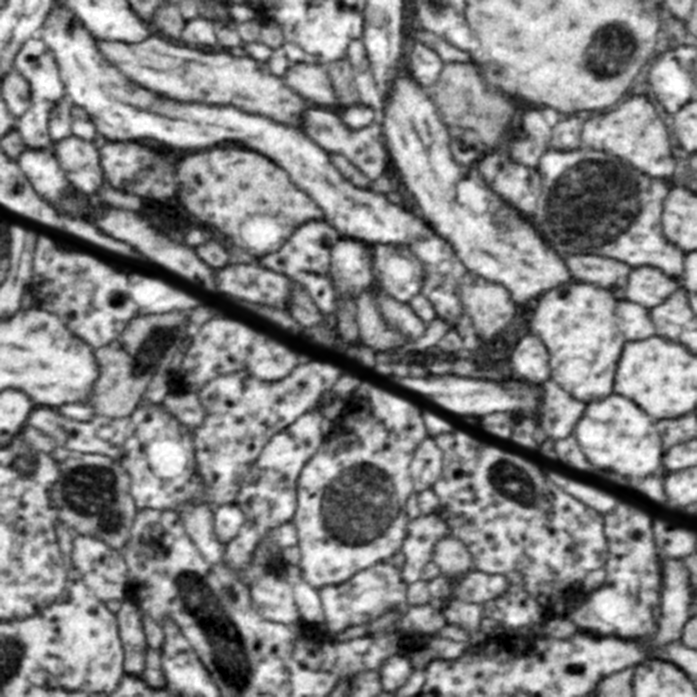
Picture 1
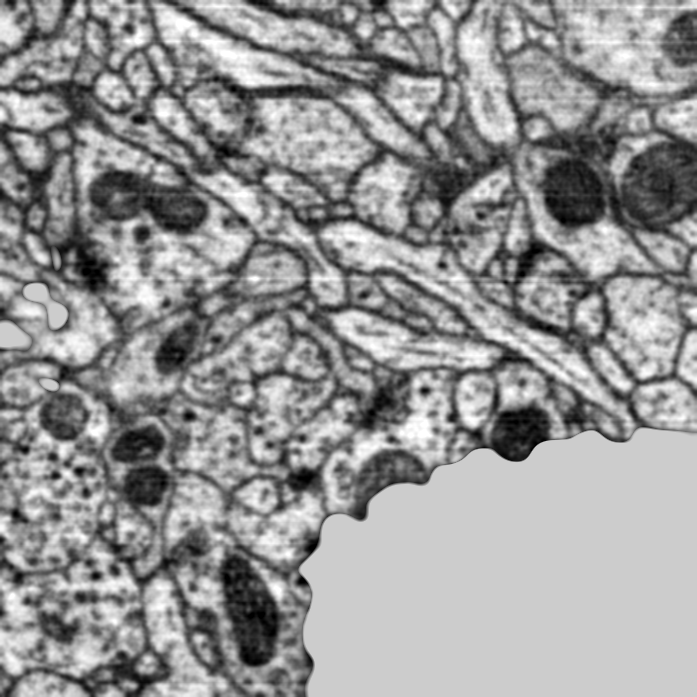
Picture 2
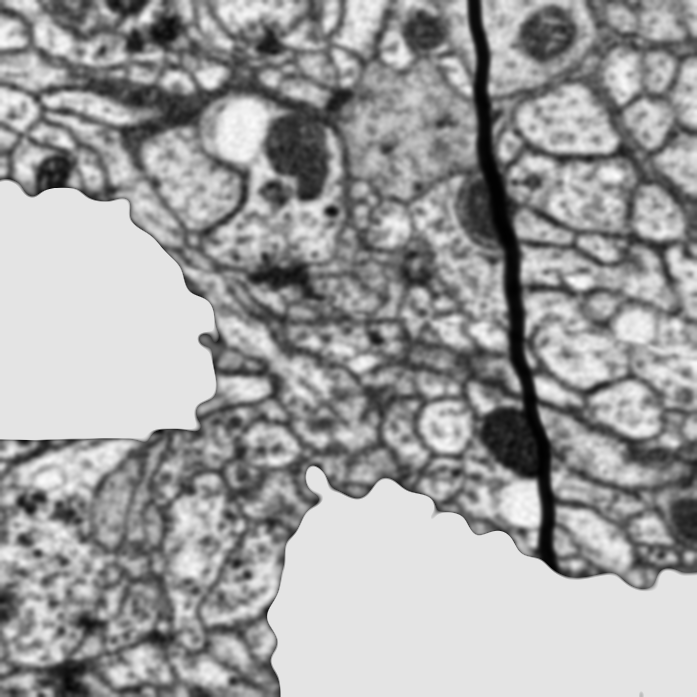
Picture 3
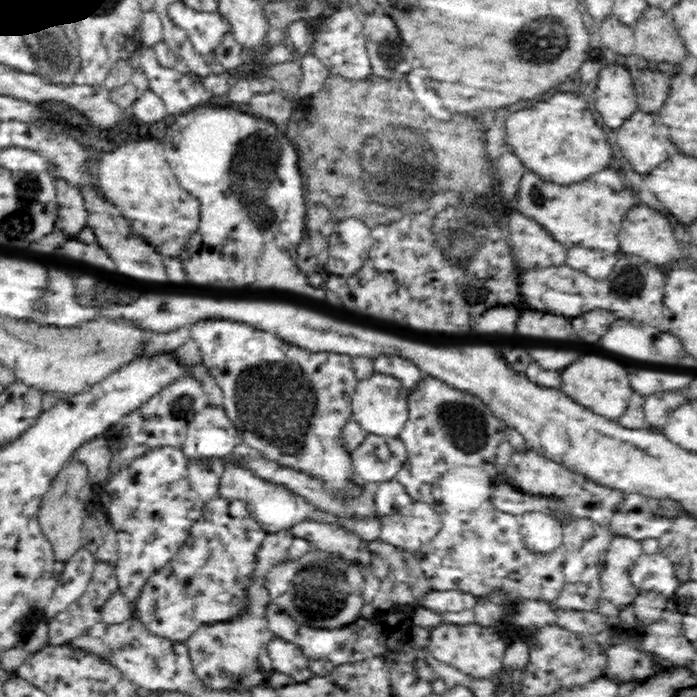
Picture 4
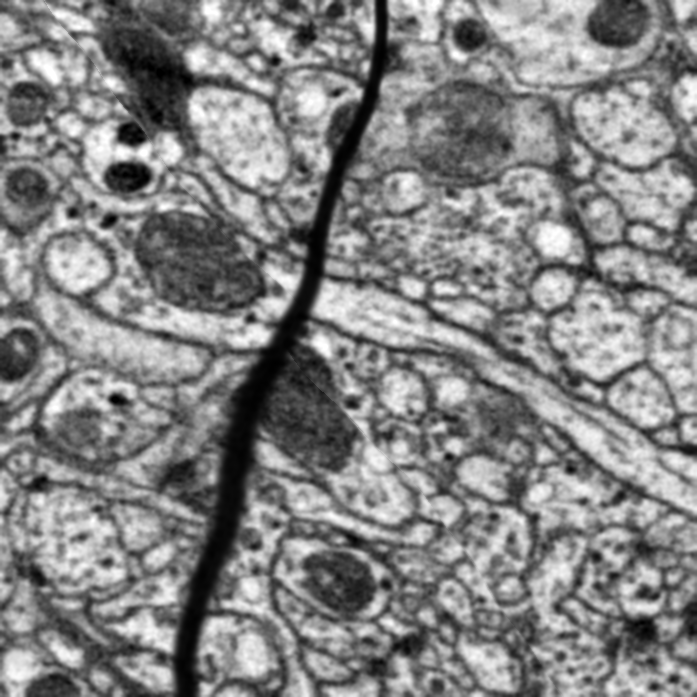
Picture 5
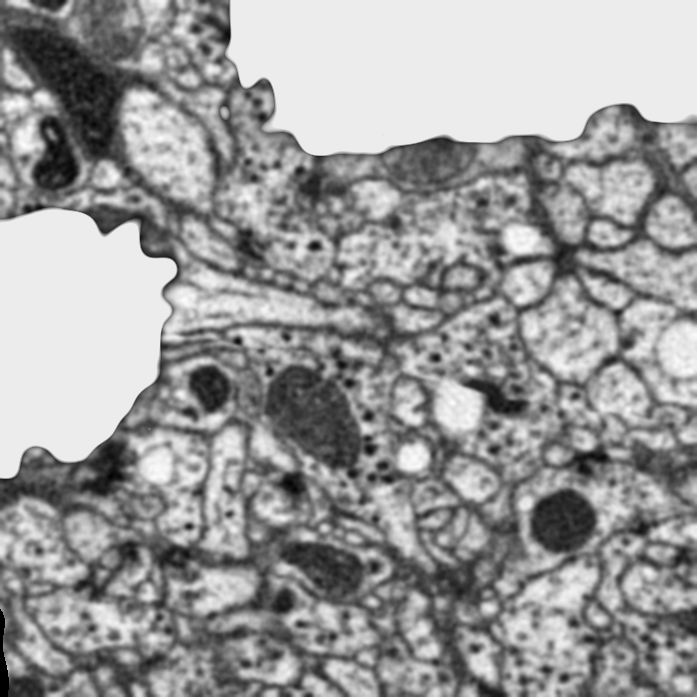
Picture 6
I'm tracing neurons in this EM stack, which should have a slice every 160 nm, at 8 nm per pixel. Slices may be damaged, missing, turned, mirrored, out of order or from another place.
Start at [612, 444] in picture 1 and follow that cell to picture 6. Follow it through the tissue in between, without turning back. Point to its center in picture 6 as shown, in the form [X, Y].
[616, 392]

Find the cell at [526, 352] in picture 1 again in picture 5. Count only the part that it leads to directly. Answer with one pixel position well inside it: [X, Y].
[553, 287]

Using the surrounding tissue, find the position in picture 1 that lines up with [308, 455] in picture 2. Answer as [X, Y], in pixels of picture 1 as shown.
[270, 472]

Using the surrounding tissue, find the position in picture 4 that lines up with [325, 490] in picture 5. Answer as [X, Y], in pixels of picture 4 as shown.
[297, 489]

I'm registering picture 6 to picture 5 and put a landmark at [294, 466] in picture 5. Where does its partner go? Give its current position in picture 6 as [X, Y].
[307, 472]

